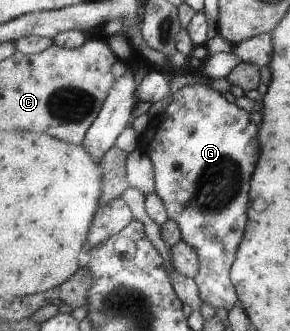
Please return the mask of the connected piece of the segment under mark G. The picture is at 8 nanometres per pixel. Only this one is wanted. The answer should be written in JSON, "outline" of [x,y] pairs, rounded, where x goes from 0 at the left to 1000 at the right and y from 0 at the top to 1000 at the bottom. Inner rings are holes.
{"outline":[[[710,251],[634,260],[597,287],[548,378],[528,396],[514,390],[507,417],[493,417],[493,447],[531,495],[538,583],[569,610],[586,659],[617,671],[631,725],[686,761],[693,810],[669,840],[686,903],[738,934],[797,943],[831,912],[797,819],[852,683],[859,568],[893,459],[893,381],[866,363],[862,338],[790,308]]]}

